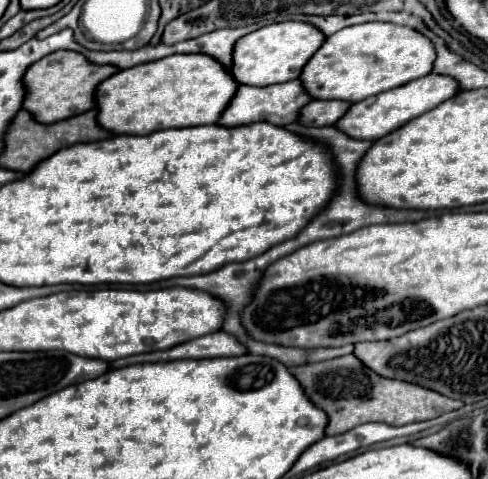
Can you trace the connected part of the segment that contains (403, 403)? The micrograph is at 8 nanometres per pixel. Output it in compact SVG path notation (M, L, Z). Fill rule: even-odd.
M353 354L325 360L325 362L315 362L315 364L291 366L289 372L299 380L305 396L327 414L329 422L325 428L325 436L343 434L367 422L403 426L409 422L431 420L463 406L463 402L459 400L443 398L443 394L435 394L421 386L411 386L409 382L379 378L379 374L367 370L367 366L363 366L363 362L359 362Z

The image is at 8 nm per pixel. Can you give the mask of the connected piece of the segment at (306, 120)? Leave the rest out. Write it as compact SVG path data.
M315 100L299 110L299 124L303 126L333 126L349 108L349 102Z

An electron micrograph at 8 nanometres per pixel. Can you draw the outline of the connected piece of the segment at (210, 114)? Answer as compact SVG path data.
M175 54L119 70L95 90L97 122L113 134L151 134L161 128L215 124L237 90L235 78L205 54Z

